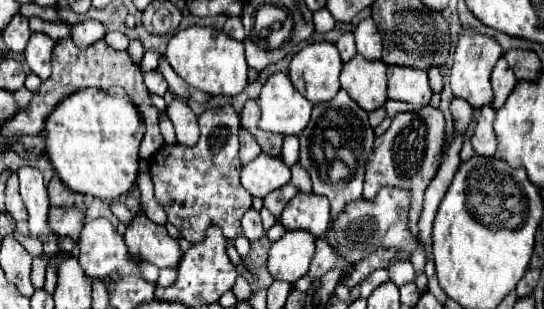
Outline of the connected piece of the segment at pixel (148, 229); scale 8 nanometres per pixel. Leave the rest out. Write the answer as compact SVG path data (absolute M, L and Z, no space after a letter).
M144 212L132 218L124 238L130 254L144 258L158 268L176 268L182 258L178 240L172 238L164 226L148 220Z

